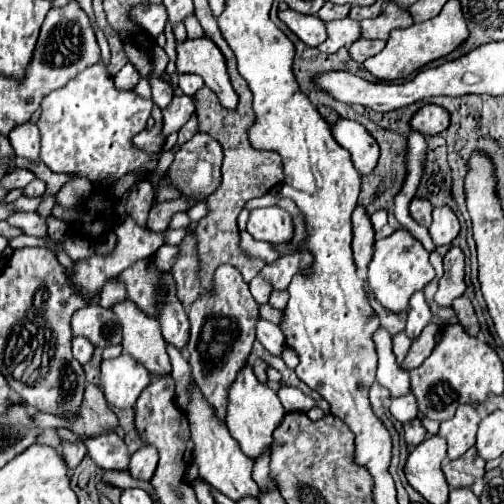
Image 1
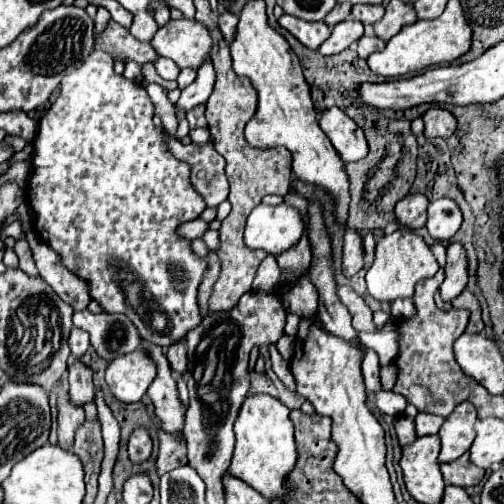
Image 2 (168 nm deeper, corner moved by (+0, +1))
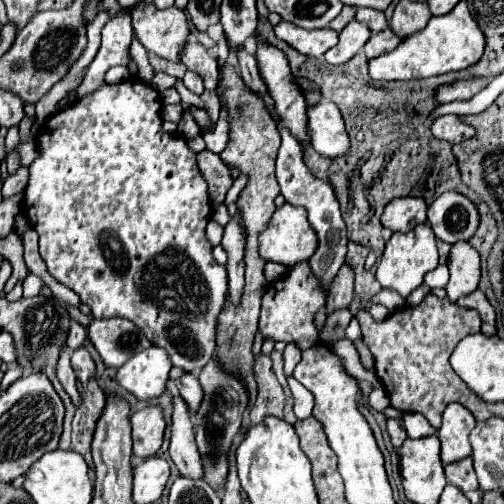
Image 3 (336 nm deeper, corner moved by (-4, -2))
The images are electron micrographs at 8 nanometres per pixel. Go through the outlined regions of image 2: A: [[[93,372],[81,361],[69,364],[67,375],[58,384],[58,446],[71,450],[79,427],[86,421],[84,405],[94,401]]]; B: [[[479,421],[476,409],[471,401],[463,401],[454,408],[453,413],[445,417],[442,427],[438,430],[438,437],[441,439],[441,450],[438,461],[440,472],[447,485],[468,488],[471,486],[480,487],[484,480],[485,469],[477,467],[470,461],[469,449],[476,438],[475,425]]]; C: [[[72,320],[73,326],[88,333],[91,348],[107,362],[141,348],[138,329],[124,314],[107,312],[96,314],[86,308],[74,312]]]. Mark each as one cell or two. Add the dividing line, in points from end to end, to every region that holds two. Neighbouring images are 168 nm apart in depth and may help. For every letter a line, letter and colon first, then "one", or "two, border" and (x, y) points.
A: two, border (67, 374), (68, 399), (75, 405), (82, 407)
B: two, border (468, 452), (466, 451), (457, 458), (440, 464)
C: one

